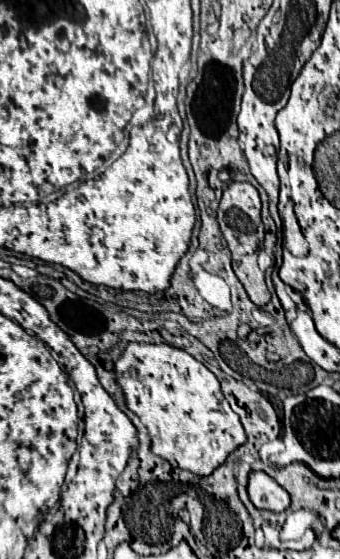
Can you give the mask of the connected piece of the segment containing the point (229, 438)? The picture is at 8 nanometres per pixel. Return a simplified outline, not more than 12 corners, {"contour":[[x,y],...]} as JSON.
{"contour":[[131,342],[129,410],[171,466],[211,474],[245,442],[203,362]]}

